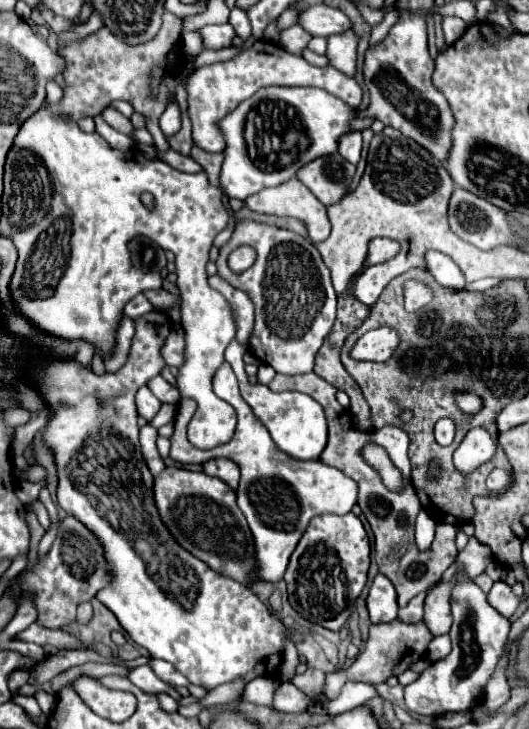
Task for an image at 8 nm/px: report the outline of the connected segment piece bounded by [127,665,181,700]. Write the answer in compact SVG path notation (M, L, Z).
M141 665L141 667L131 669L129 675L127 675L127 679L129 679L133 685L137 685L139 689L147 691L147 693L167 693L167 695L171 695L171 697L176 700L181 699L181 695L173 689L173 687L169 687L167 683L163 683L163 681L153 673L153 669L151 669L149 665Z

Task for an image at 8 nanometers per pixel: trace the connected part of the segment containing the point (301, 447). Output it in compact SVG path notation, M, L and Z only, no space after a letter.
M235 339L229 343L227 351L225 351L225 361L233 367L237 379L239 379L239 387L241 387L241 397L247 401L247 405L253 409L253 415L267 427L267 431L271 433L271 439L275 441L275 445L295 457L295 459L319 459L321 451L327 445L327 421L325 421L325 413L323 407L311 399L305 393L299 391L285 391L285 393L275 393L271 391L267 385L255 383L251 385L247 381L247 373L245 373L245 363L243 363L243 355L245 355L247 347L239 345Z

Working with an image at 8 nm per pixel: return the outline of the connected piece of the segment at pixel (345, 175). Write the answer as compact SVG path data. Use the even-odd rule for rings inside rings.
M339 153L319 157L297 171L297 179L323 203L339 203L355 175L355 165L345 161Z

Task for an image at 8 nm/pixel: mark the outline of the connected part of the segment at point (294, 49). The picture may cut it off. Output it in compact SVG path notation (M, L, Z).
M293 25L293 27L285 29L285 31L279 35L279 45L281 45L285 51L293 53L293 55L301 55L303 49L307 47L309 39L311 39L309 33L305 33L299 25Z

